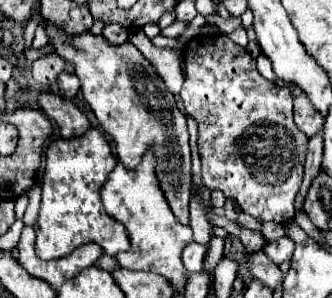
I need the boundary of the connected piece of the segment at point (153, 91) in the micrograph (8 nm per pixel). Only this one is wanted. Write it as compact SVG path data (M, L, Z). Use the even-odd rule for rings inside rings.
M42 20L42 24L46 24L46 32L50 36L50 42L56 46L56 54L60 54L66 62L70 62L76 68L76 76L80 78L80 84L82 84L80 88L82 96L94 110L104 132L114 140L116 156L122 162L122 166L126 170L132 170L136 164L140 164L142 156L148 150L152 150L156 156L156 176L164 192L164 198L168 200L174 216L182 224L188 224L188 214L190 214L188 204L192 198L192 160L190 160L186 116L178 110L174 94L168 92L166 84L156 74L152 64L130 42L122 46L112 46L102 36L92 36L90 32L80 34L80 38L68 38L68 34L60 34L60 30L56 30L50 22Z

